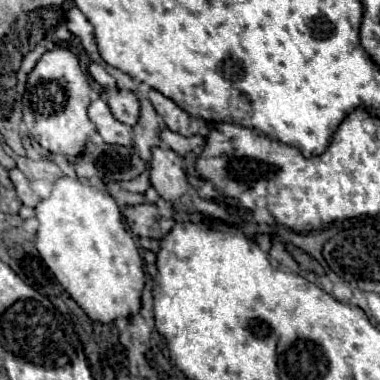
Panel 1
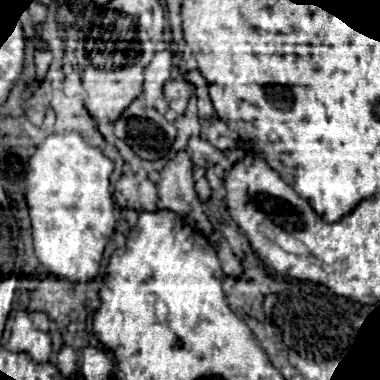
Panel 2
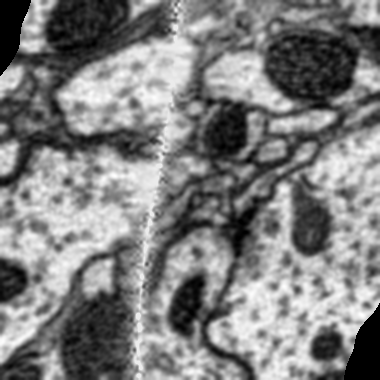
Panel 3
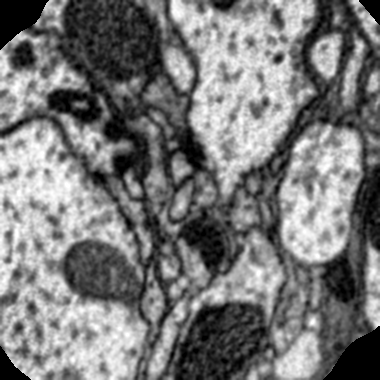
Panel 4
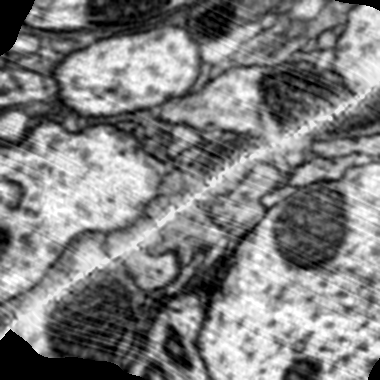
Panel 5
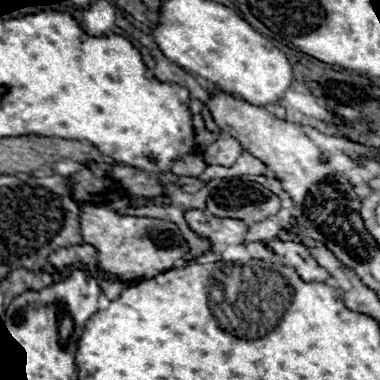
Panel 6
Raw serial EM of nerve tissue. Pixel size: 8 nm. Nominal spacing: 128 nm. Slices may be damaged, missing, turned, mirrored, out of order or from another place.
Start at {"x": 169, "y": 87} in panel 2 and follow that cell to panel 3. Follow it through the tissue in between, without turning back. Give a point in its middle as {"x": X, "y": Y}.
{"x": 276, "y": 149}

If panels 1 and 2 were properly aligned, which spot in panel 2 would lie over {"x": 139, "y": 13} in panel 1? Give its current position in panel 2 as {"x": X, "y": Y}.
{"x": 235, "y": 11}

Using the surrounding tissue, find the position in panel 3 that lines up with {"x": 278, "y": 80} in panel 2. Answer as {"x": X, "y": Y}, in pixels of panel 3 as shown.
{"x": 320, "y": 238}

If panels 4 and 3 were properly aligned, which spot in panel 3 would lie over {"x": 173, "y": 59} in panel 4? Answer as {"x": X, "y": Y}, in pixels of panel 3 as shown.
{"x": 91, "y": 286}

